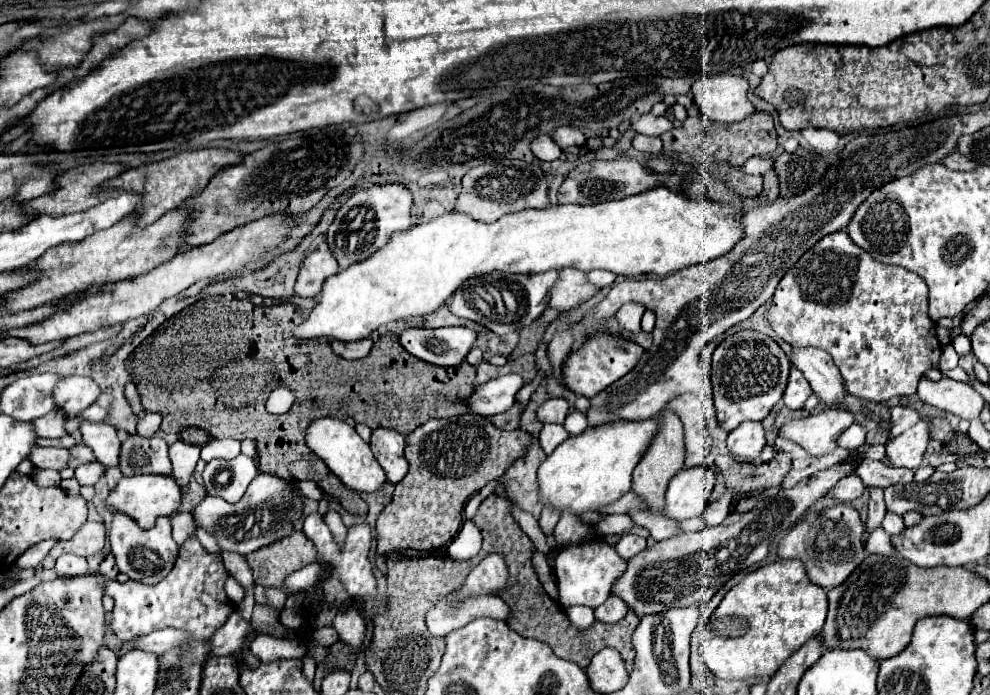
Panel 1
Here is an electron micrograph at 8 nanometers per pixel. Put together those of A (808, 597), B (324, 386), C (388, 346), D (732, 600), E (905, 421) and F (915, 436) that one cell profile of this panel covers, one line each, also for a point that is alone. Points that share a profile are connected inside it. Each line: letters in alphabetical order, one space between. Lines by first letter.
A D
B C
E
F

